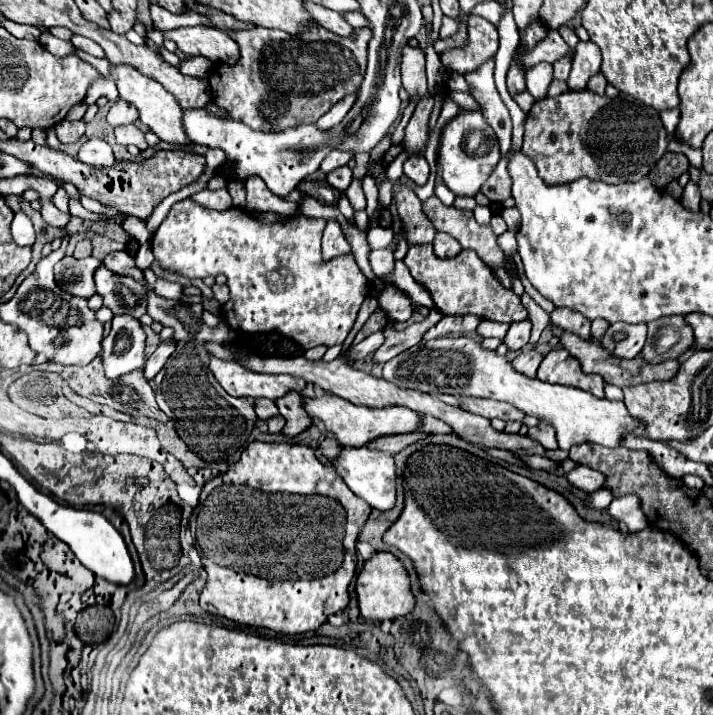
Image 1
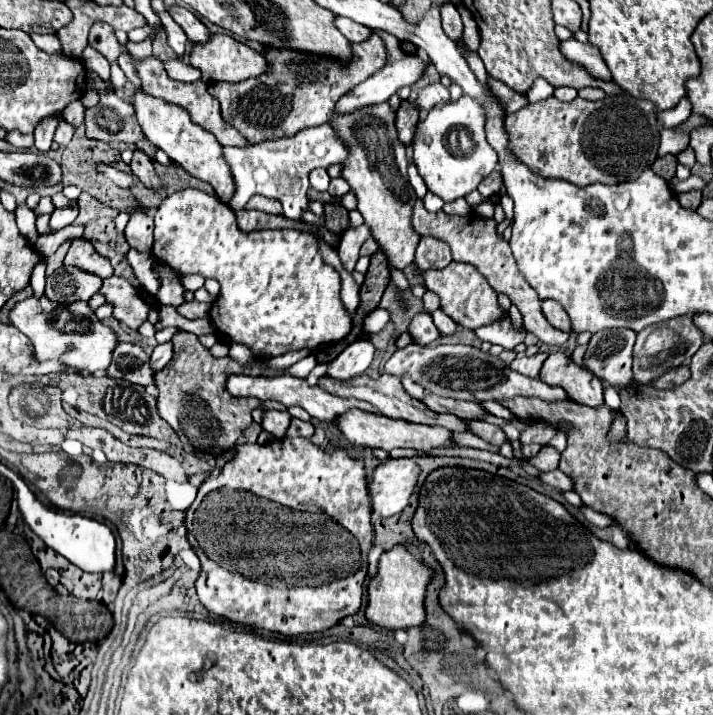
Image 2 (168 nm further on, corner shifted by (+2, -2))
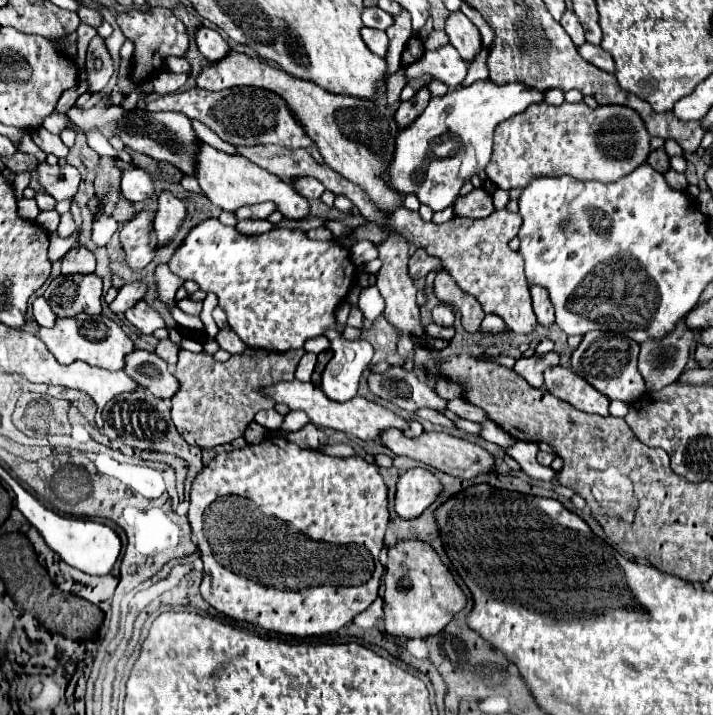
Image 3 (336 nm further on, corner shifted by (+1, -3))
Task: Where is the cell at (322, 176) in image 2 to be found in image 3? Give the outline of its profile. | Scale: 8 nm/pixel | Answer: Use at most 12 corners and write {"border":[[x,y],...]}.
{"border":[[297,177],[295,191],[305,199],[319,199],[323,185],[313,177]]}

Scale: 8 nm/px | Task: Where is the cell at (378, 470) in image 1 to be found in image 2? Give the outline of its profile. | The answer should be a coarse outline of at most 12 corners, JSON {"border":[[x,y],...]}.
{"border":[[412,458],[378,464],[366,486],[372,512],[402,512],[414,490]]}

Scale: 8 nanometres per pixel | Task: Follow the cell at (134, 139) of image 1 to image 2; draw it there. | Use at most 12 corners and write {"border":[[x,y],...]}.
{"border":[[140,148],[130,162],[132,172],[154,190],[162,189],[156,178],[152,160]]}

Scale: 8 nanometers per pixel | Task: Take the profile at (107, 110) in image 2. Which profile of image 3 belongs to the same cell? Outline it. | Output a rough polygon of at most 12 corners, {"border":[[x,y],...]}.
{"border":[[69,109],[85,131],[101,129],[155,161],[195,177],[201,139],[181,113]]}

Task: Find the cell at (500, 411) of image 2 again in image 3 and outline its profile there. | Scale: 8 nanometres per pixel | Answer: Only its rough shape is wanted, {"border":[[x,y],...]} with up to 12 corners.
{"border":[[465,399],[447,401],[447,409],[461,419],[487,421],[485,411]]}

